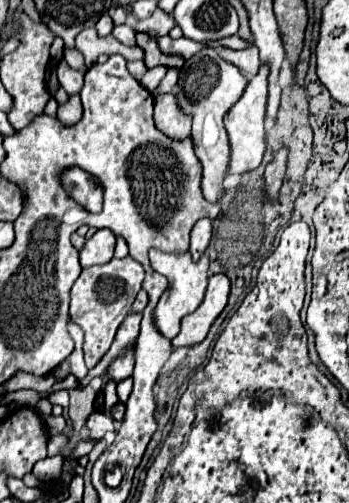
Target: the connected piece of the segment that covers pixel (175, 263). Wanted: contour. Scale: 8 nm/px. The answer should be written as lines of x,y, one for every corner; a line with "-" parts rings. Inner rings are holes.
151,248
149,260
151,260
153,270
157,270
159,274
163,274
169,280
169,288
161,294
161,298
153,310
153,324
155,324
157,332
163,334
165,338
175,338
181,318
187,316
189,312
193,312
203,302
203,296
207,290
207,280
209,280
209,272
207,272
209,256
203,254
195,262
189,252
161,252
157,248

